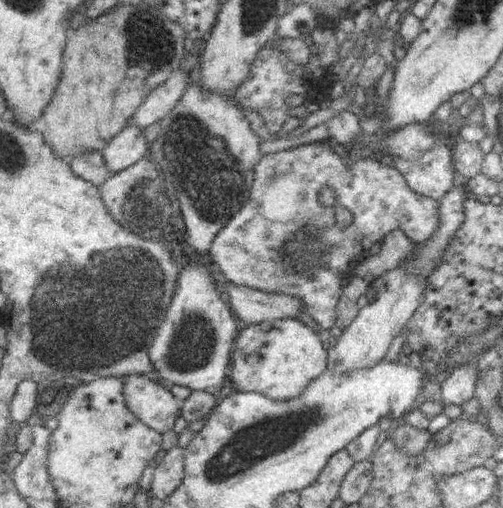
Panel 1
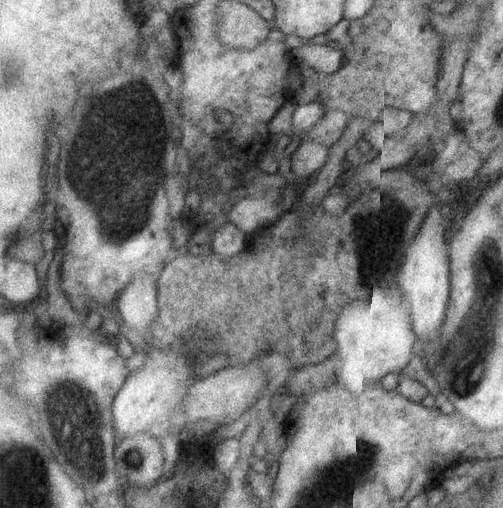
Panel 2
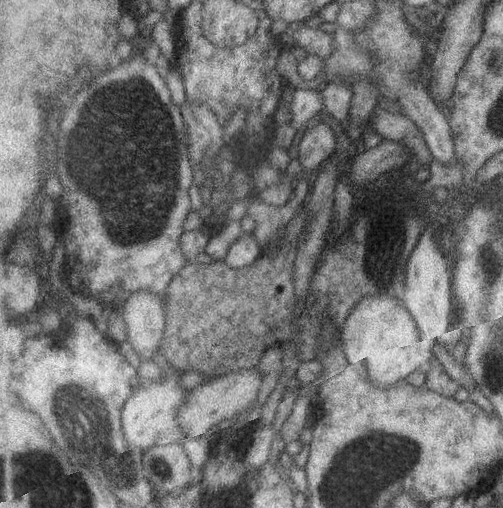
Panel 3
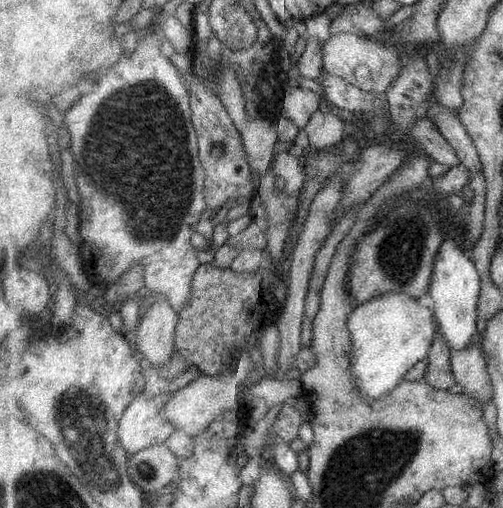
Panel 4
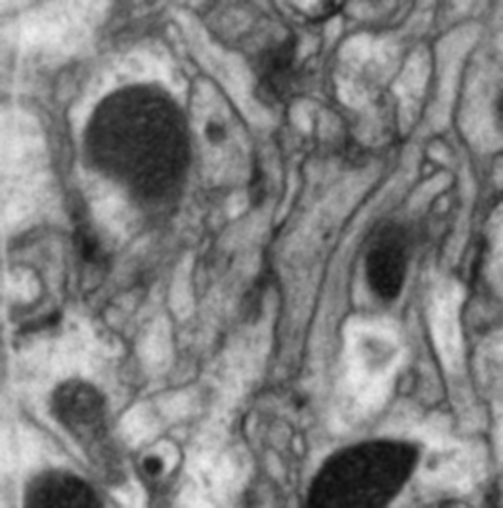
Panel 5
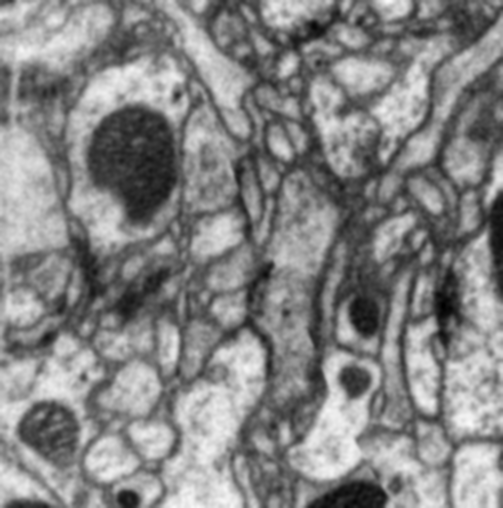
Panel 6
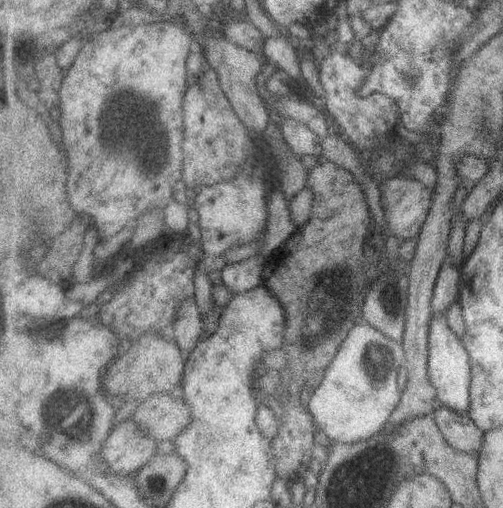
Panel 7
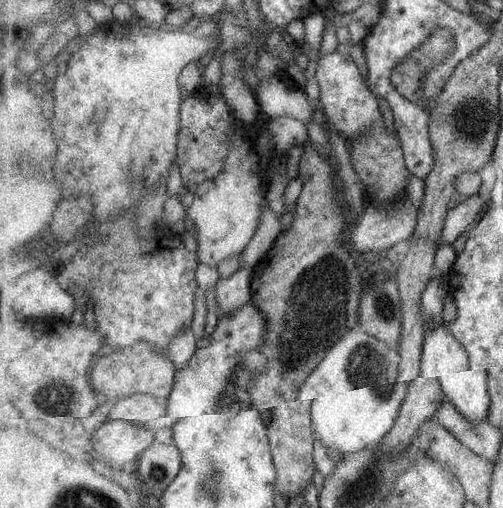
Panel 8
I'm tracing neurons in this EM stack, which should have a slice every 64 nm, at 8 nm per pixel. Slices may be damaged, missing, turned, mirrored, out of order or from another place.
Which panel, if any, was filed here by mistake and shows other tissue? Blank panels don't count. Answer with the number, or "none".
1

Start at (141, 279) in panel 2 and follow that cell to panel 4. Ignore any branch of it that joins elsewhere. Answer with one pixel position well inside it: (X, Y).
(157, 330)

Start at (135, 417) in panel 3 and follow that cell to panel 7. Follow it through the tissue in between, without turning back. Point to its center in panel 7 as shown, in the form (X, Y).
(128, 450)

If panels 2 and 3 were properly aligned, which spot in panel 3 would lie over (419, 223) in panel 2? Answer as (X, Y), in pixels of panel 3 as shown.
(420, 223)

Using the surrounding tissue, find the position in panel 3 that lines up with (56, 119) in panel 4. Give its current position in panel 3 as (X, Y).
(45, 107)

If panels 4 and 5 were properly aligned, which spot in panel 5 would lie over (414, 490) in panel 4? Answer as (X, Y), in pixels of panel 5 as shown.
(413, 504)

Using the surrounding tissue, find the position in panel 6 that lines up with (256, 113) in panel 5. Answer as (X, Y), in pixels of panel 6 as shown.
(239, 124)

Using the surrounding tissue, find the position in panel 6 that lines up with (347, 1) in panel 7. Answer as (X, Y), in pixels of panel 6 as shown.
(339, 18)

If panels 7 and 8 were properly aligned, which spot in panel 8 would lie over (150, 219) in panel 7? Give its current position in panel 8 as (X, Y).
(146, 219)

